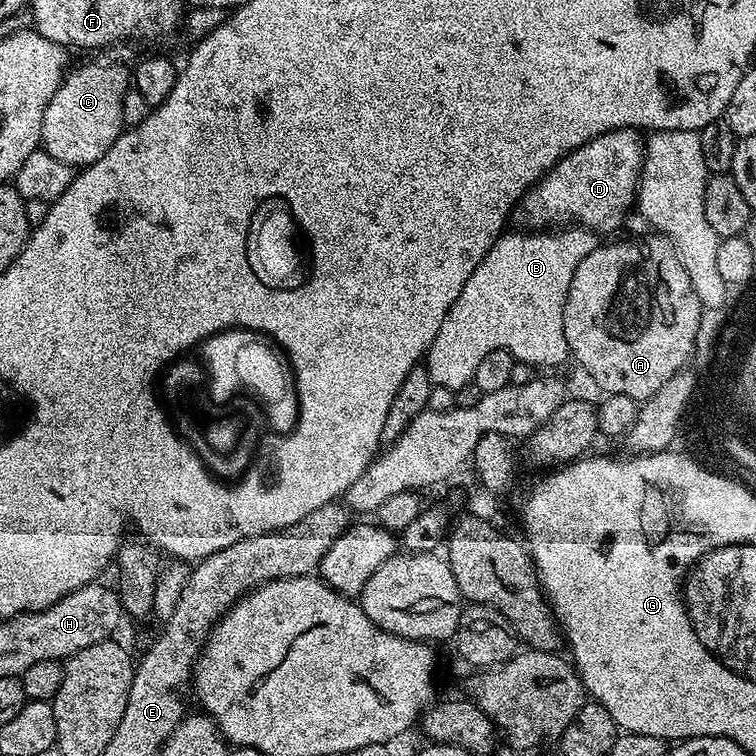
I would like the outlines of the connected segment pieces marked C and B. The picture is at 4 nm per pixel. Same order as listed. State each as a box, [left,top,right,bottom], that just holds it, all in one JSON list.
[[41,64,130,168],[426,226,597,394]]

